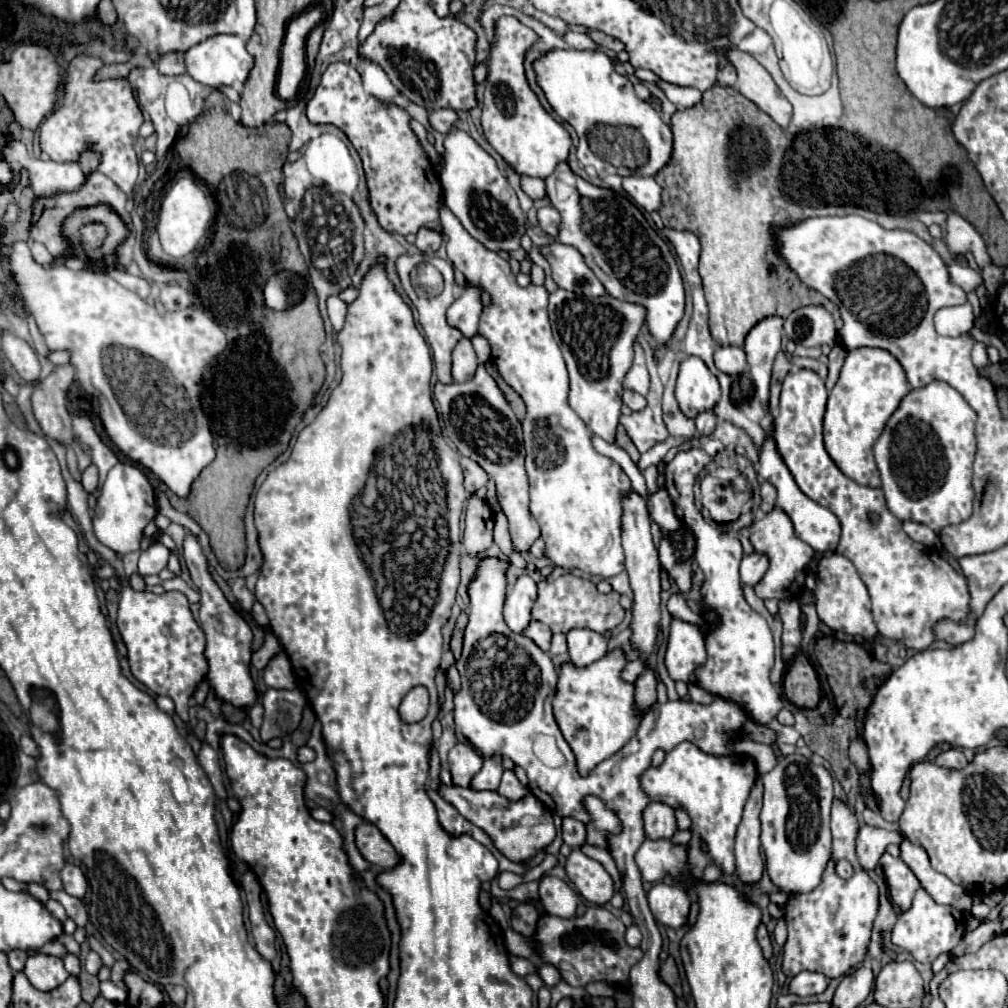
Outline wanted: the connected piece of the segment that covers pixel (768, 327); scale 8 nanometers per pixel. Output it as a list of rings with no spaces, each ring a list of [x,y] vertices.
[[[765,317],[759,321],[745,337],[745,353],[751,365],[751,379],[755,383],[757,393],[767,405],[769,399],[769,379],[775,355],[781,349],[781,333],[783,333],[783,317]]]

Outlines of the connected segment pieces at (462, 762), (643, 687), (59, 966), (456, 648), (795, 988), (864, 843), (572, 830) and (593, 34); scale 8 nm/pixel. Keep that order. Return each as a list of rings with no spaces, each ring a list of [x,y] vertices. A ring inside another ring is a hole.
[[[457,743],[449,751],[449,765],[451,765],[453,783],[459,787],[469,787],[473,775],[483,765],[483,757],[475,747],[465,745],[465,743]]]
[[[647,669],[637,681],[635,681],[635,703],[641,711],[651,707],[657,701],[657,691],[655,691],[655,675],[651,669]]]
[[[33,953],[27,959],[23,973],[39,991],[51,991],[69,977],[69,973],[63,969],[63,961],[47,953]]]
[[[461,613],[461,615],[459,615],[456,621],[452,638],[450,641],[450,649],[456,661],[460,658],[462,653],[463,636],[467,623],[468,623],[468,615],[465,615],[465,613]]]
[[[803,971],[799,975],[795,975],[789,983],[789,993],[793,995],[817,995],[817,993],[823,993],[827,989],[829,981],[825,975],[821,973],[809,973],[809,971]]]
[[[863,825],[857,835],[857,857],[863,869],[875,869],[879,865],[881,855],[887,851],[887,845],[901,843],[903,837],[899,831],[889,831],[873,825]]]
[[[563,817],[563,841],[577,849],[585,843],[585,825],[573,817]]]
[[[589,31],[587,35],[589,35],[597,45],[601,45],[601,47],[605,47],[605,49],[611,49],[611,51],[615,51],[615,53],[619,53],[619,51],[625,47],[619,39],[613,39],[613,37],[609,37],[609,35],[601,33],[601,31]]]

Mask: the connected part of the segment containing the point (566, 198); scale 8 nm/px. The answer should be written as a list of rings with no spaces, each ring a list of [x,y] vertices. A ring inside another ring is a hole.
[[[561,163],[545,183],[551,205],[561,213],[557,241],[579,249],[585,263],[593,269],[611,297],[637,303],[647,309],[645,325],[649,335],[655,339],[653,355],[655,361],[661,361],[685,309],[683,281],[667,243],[655,233],[645,215],[629,201],[627,195],[591,185],[575,175],[567,163]],[[593,245],[599,247],[605,259],[595,259]]]

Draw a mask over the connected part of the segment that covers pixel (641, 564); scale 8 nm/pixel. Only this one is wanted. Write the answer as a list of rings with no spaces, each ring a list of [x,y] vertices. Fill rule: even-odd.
[[[627,491],[621,499],[621,507],[623,507],[623,517],[621,517],[621,529],[623,529],[623,549],[625,549],[625,569],[629,573],[631,579],[631,587],[633,587],[633,621],[631,621],[631,629],[633,629],[633,647],[639,651],[641,659],[645,659],[657,639],[657,629],[659,629],[659,621],[661,621],[661,613],[659,613],[659,603],[661,603],[661,585],[659,585],[659,573],[661,573],[661,563],[657,559],[657,547],[653,545],[651,539],[651,519],[649,519],[649,511],[647,511],[647,503],[645,499],[635,491]]]

